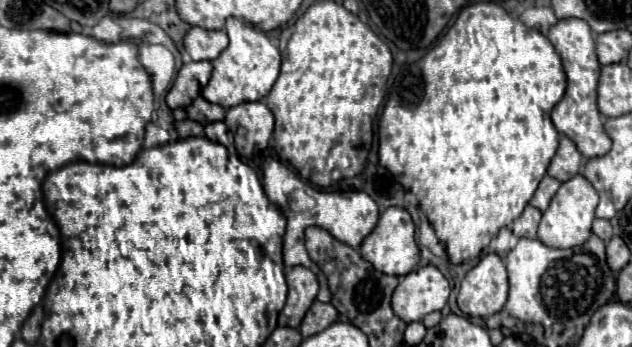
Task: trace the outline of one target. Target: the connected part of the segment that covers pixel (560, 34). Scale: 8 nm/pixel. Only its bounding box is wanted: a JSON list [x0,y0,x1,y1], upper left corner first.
[548,17,612,159]

